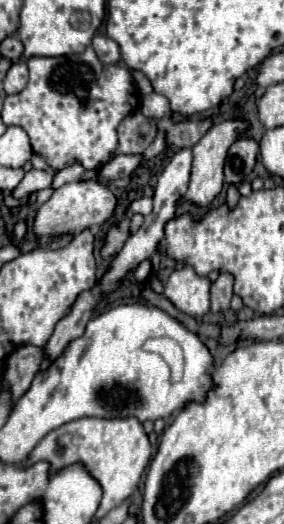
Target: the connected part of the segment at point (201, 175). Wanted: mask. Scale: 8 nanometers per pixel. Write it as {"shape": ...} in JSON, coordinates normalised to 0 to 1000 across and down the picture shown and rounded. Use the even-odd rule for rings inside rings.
{"shape":[[[789,229],[775,237],[754,237],[718,260],[711,267],[676,282],[683,286],[683,309],[676,309],[676,340],[669,340],[669,359],[655,366],[655,378],[704,389],[704,393],[732,393],[761,374],[768,366],[782,363],[789,355],[789,332],[782,332],[782,321],[789,321],[789,305],[796,305],[796,294],[803,294],[803,282],[817,279],[817,271],[880,244],[880,237],[866,229]]]}

